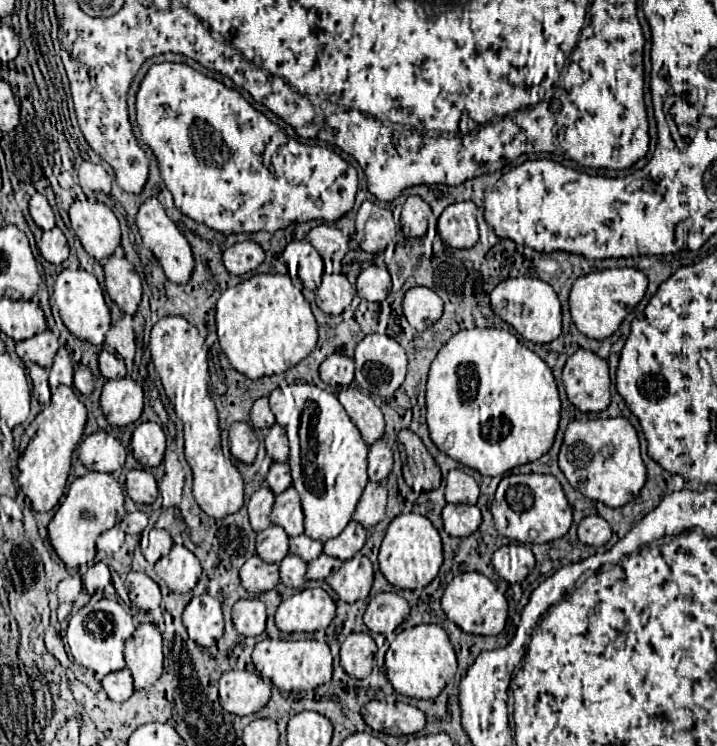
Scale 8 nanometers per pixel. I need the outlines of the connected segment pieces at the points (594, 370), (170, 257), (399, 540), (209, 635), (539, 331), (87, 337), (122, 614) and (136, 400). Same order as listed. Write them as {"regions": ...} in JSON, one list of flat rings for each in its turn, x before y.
{"regions":[[[580,349,566,361,562,383,570,403,580,411,598,413,610,405,608,363,592,351]],[[148,199,140,211,138,211,138,217,136,217,136,223,138,223,138,229,140,229,140,237,142,237,142,243,144,247,148,247,154,257,158,259,158,263,162,265,164,269,164,275,176,283,176,285,184,285,190,281,192,273,194,273,194,255,192,255,192,249,186,241,186,237,178,231,178,227,168,219,164,207,160,205,158,199]],[[402,513,394,517,386,529,380,545,380,571,398,589,422,589,440,571,442,565,442,539,436,527,418,513]],[[212,595,192,597,184,609,184,625,188,635,202,647,214,645,224,633,224,617,220,601]],[[538,277,506,279,490,293,490,301,492,301,492,309,508,325,512,325,526,341,550,343,562,333,562,311,560,311,558,295,554,293,552,285,548,285]],[[64,269,54,283,54,303,60,311,64,325,78,337,92,345,102,345,110,331,110,309,104,301,104,293,94,275,84,269]],[[100,599,96,603,84,605,76,615,70,617,66,629,66,641,70,647,72,657,86,669,92,669,98,679,106,677,108,673,120,671,126,667,124,663,124,641,134,633,132,615,112,599]],[[130,377,106,381,100,397,104,417,110,425,122,427,140,419,144,409,144,391]]]}

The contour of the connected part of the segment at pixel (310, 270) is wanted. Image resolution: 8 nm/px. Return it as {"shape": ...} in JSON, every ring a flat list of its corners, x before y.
{"shape":[[292,241,282,252,292,281,304,289,316,289,324,273,324,263,308,241]]}

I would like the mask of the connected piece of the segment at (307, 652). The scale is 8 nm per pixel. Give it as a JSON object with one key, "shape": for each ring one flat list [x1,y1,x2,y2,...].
{"shape":[[264,639,256,643,252,661,262,677,268,677,278,689,284,691,306,691,314,689,332,677,332,655,330,647,316,639,284,641,284,639]]}

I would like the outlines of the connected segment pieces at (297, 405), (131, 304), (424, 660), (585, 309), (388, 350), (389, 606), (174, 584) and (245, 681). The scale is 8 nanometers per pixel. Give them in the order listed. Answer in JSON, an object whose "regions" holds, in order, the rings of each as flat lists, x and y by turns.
{"regions":[[[316,385,278,387,270,393,270,407,276,423,284,427,290,441,288,465,292,469,292,485,302,499,304,533,324,543,340,535,352,519,356,503,368,483,368,445,344,413,336,395]],[[110,255,104,263,104,277,106,277,106,291,110,299,124,311,134,315,140,295,142,283,134,267,128,263,124,255]],[[416,625,398,633,386,651,386,677,396,693,416,699,434,699,456,673,456,653,440,625]],[[606,269,588,273,574,281,570,291,570,313,572,321,580,333,590,339,606,339,610,337,624,317,640,303,648,289,648,277,638,269]],[[380,333,366,335,356,345,354,363,356,363,356,381,362,387,362,391,368,393,368,395,374,393,374,395,380,395,380,397,390,397,404,383,406,367,408,367,404,347,398,341,394,341,392,337,380,335]],[[378,593,370,599,364,613,364,623,374,633,392,633,402,621,406,621,410,605,398,593]],[[174,545,168,557,162,557,154,565,154,571,174,593,190,591,202,575,198,557,192,551,184,549,184,545]],[[228,671,220,679,220,703,234,715,252,715,270,701,270,685,252,671]]]}

